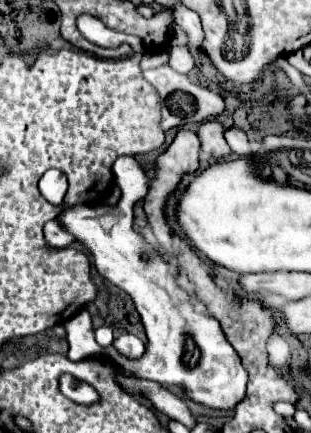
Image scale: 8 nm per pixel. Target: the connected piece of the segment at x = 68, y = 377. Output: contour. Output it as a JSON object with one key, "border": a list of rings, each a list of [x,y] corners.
{"border":[[[62,374],[60,376],[60,390],[64,396],[68,396],[70,400],[78,402],[78,404],[94,404],[100,402],[100,394],[96,392],[96,388],[72,374]]]}

